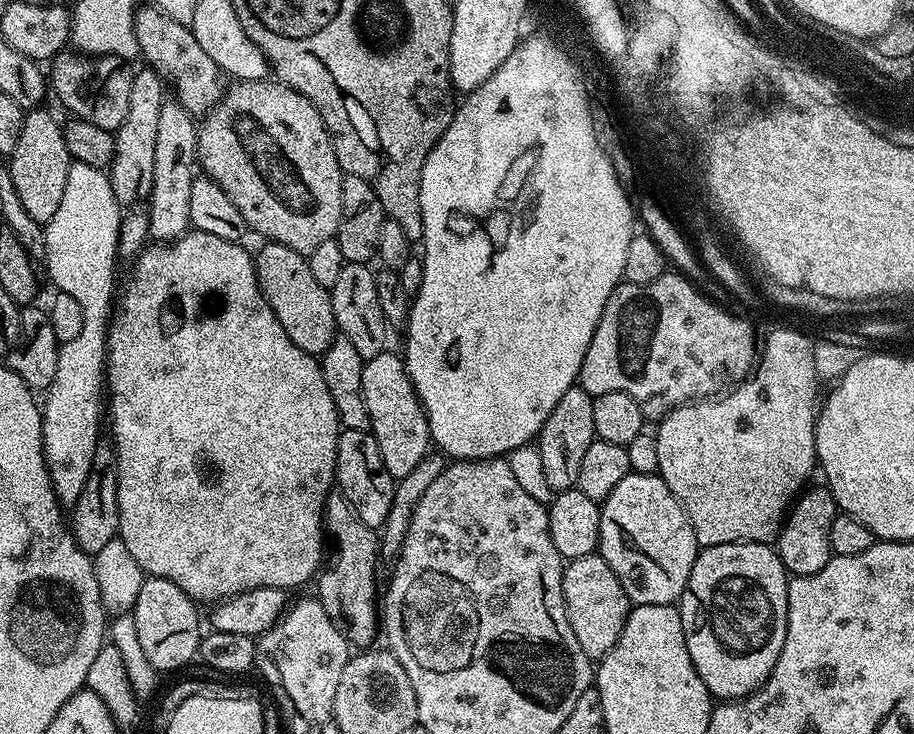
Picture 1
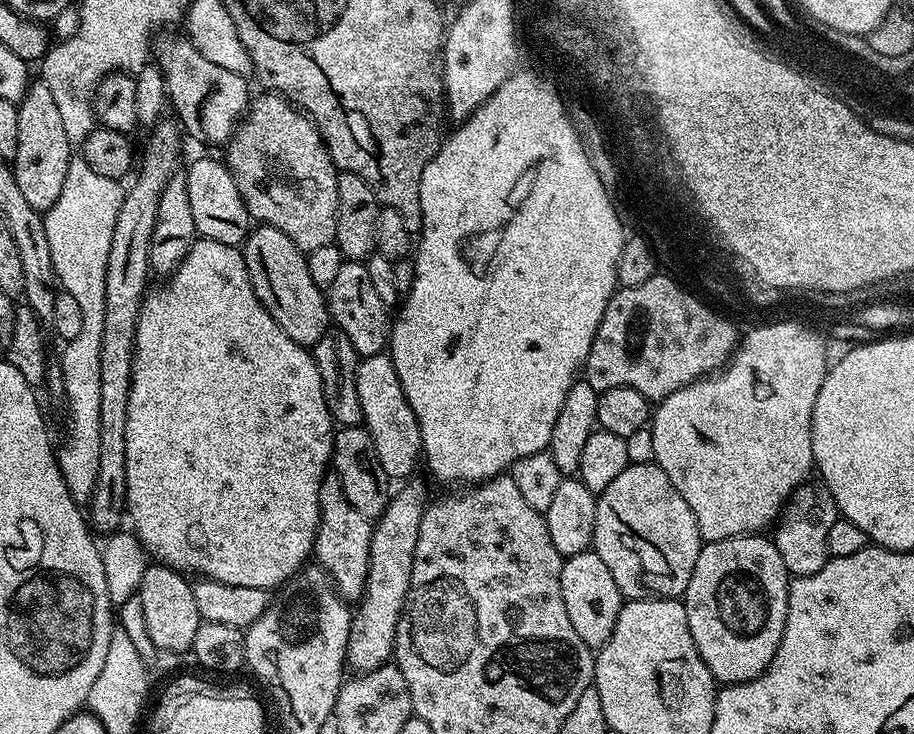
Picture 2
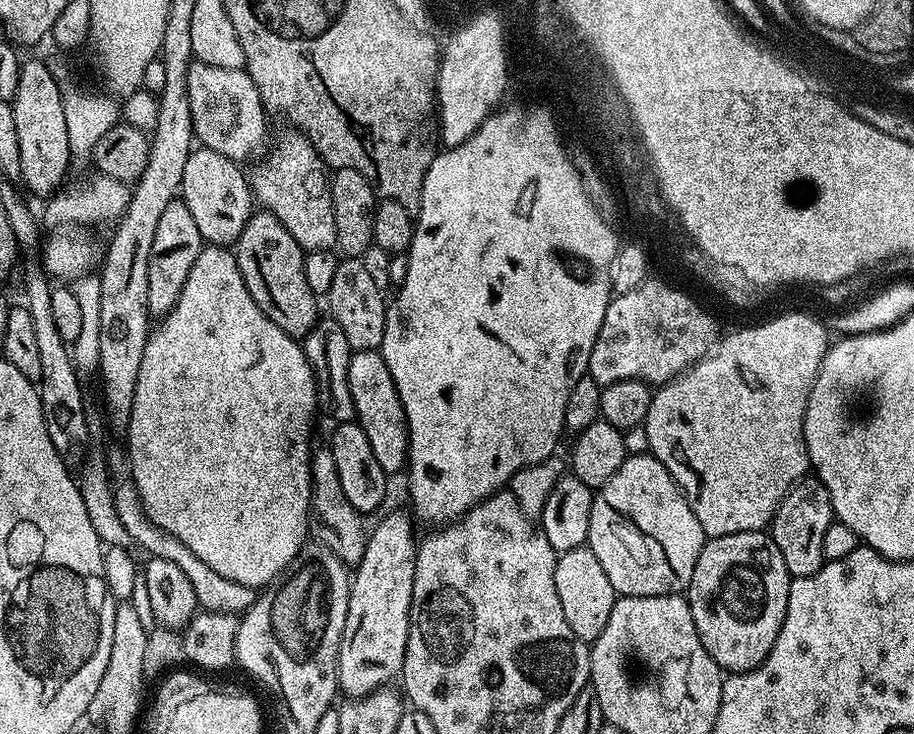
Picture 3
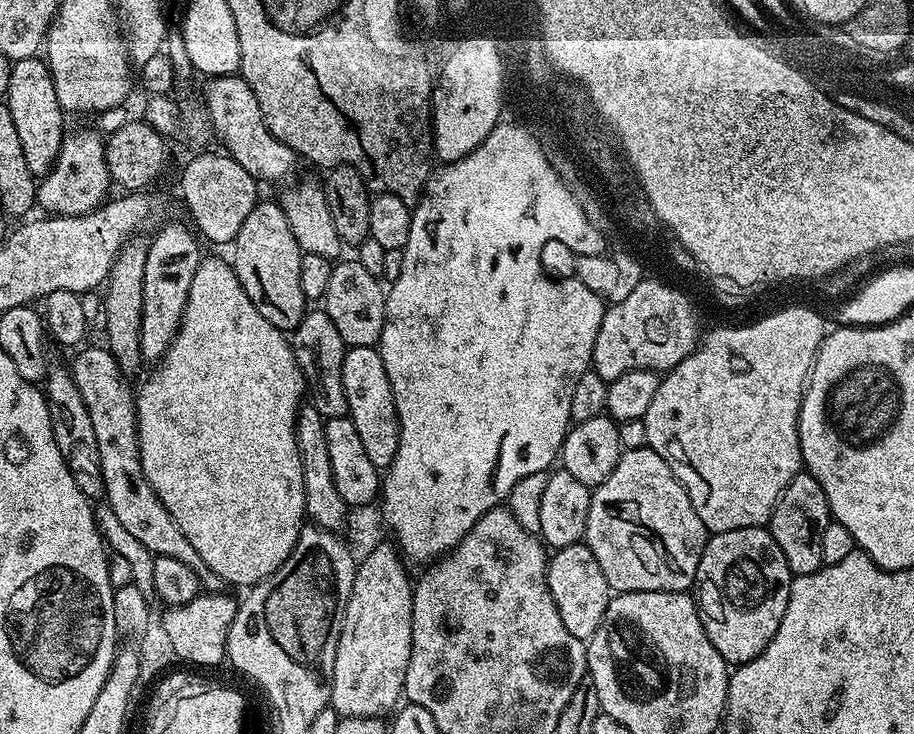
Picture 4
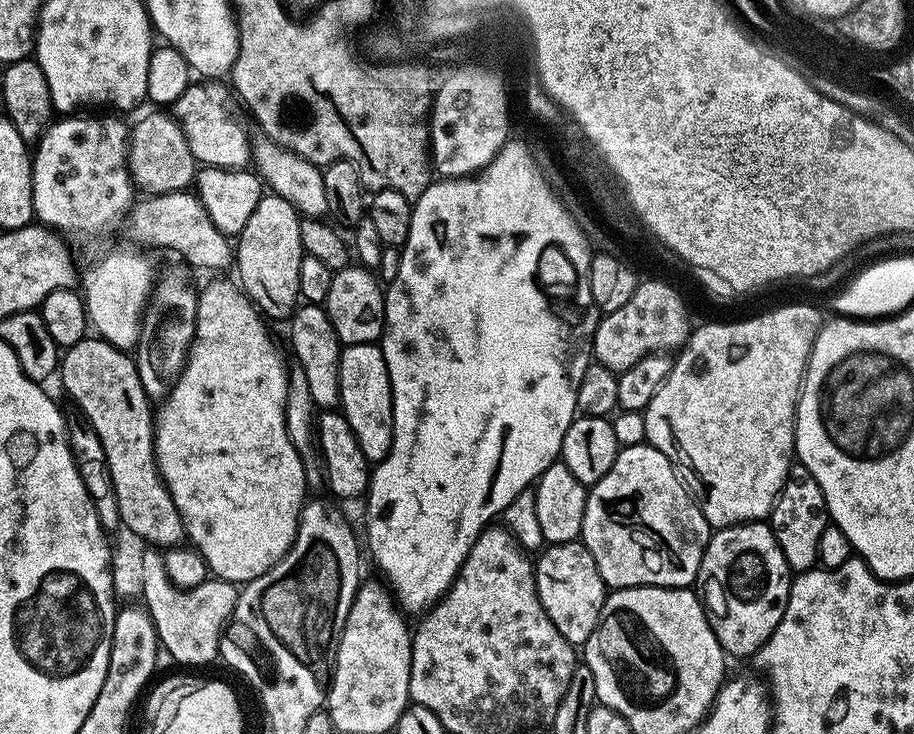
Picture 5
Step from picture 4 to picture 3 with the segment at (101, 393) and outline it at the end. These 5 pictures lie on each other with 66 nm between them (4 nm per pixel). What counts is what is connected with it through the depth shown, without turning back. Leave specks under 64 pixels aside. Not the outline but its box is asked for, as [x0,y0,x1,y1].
[111,474,257,616]

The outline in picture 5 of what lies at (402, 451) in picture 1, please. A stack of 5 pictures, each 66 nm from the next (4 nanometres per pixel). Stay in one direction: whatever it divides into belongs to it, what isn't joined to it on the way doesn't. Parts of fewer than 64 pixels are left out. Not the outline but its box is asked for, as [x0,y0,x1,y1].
[340,343,394,462]

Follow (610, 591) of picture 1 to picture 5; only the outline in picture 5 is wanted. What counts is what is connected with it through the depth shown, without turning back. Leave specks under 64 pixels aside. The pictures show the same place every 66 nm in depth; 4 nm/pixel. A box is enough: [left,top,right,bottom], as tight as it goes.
[534,539,606,646]

